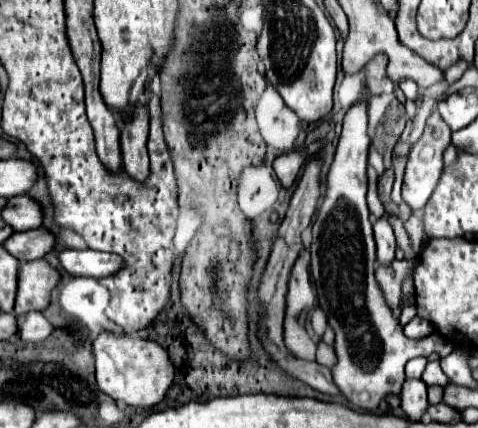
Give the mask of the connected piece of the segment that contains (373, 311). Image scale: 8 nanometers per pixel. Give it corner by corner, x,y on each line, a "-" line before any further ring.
364,93
362,101
356,103
344,117
342,135
336,147
334,161
328,171
326,179
326,197
318,209
318,217
312,225
312,277
318,287
318,301
322,311
328,317
330,327
336,333
336,355
338,365
332,369
334,383
340,387
342,395
354,403
356,407
364,411
376,411
378,403
388,395
400,395
400,389
404,385
404,365
414,357
428,357
430,353
440,353
446,357
452,351
452,345
438,333
432,333
424,339
408,339
402,331
400,321
392,315
392,309
388,307
382,289
374,277
374,265
376,265
376,245
372,235
372,223
370,223
370,211
366,205
366,161
368,161
368,149
370,149
370,137
368,137
368,115
366,115
366,99
368,93

